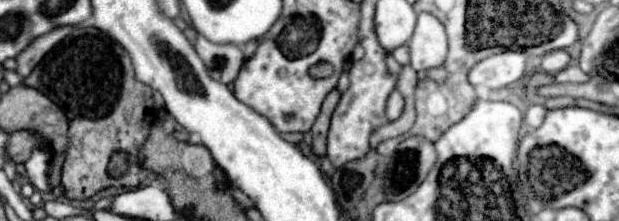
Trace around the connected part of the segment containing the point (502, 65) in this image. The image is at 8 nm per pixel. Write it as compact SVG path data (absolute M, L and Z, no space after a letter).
M503 51L477 63L469 73L469 81L489 89L509 87L525 75L525 63L527 57L523 51Z

